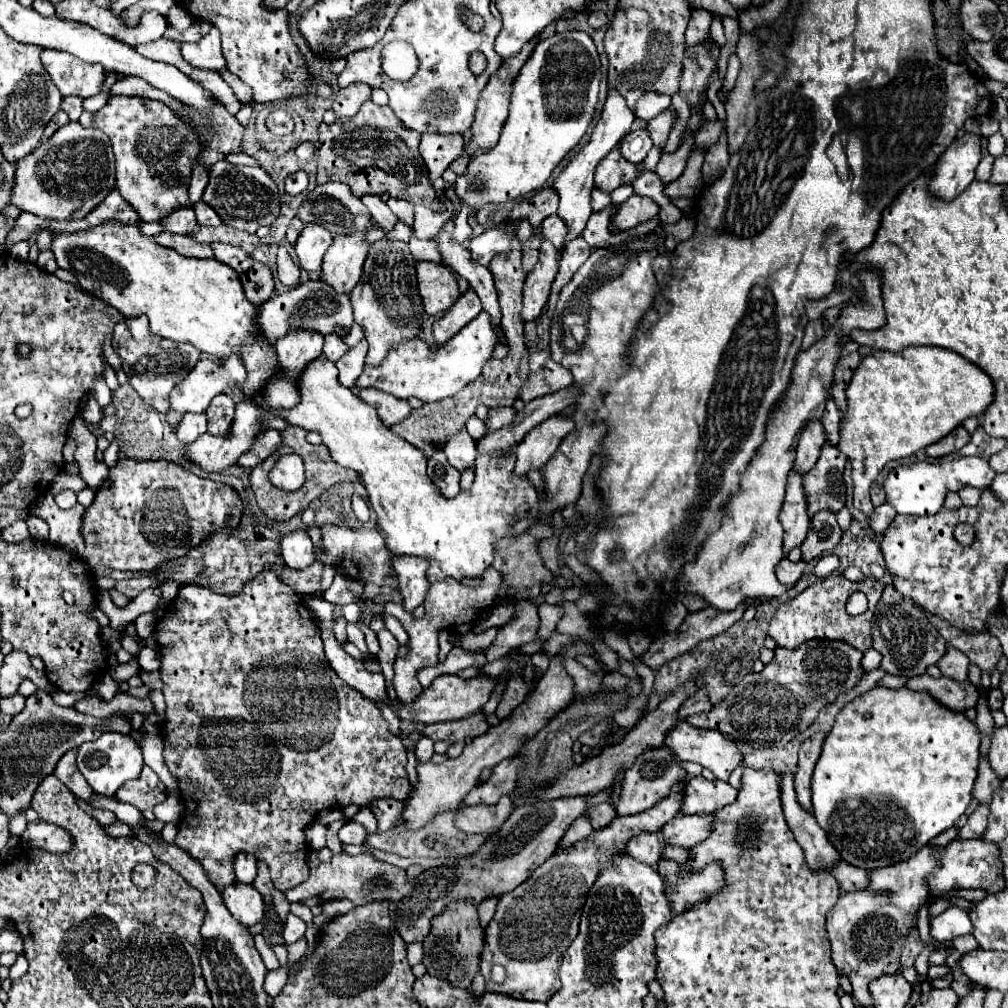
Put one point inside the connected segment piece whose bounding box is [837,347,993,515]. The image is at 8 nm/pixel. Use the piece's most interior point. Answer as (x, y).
(896, 404)

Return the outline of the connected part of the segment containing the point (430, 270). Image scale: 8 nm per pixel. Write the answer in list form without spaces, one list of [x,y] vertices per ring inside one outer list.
[[[431,261],[417,263],[417,289],[423,301],[423,309],[429,315],[449,309],[459,299],[459,287],[451,269]]]

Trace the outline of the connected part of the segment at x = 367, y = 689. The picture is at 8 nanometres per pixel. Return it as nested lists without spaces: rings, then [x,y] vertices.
[[[321,631],[321,639],[325,643],[325,655],[335,669],[335,673],[361,695],[371,699],[373,703],[389,705],[389,695],[385,689],[385,679],[381,673],[369,673],[359,659],[353,659],[341,649],[341,643],[335,639],[331,631]]]

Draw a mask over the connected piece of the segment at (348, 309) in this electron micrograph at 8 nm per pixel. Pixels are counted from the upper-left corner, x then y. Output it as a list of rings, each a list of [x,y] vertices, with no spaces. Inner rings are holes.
[[[309,279],[307,283],[297,285],[295,289],[287,291],[287,293],[277,293],[267,303],[263,303],[259,307],[257,323],[265,331],[265,337],[269,339],[269,343],[275,345],[275,341],[279,337],[283,337],[285,331],[297,329],[297,327],[311,329],[321,335],[329,335],[335,331],[341,333],[343,327],[351,327],[351,323],[353,323],[353,307],[351,307],[349,295],[337,293],[335,289],[325,285],[321,279]]]

